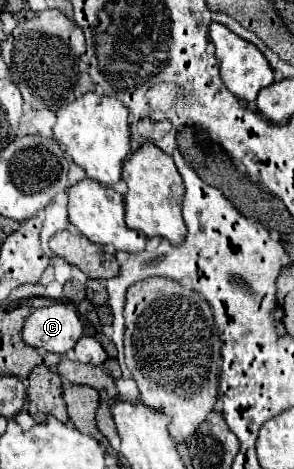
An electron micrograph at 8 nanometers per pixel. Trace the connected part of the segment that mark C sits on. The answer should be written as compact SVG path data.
M52 303L30 313L22 329L24 341L50 353L66 353L82 335L82 323L76 311L66 303Z

